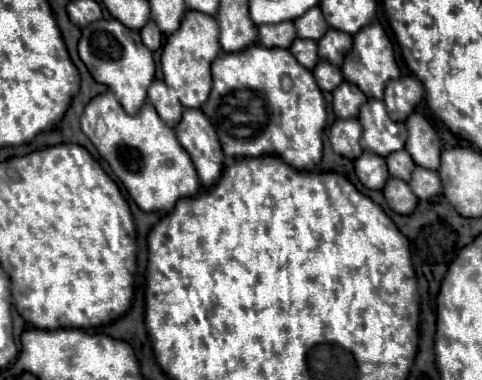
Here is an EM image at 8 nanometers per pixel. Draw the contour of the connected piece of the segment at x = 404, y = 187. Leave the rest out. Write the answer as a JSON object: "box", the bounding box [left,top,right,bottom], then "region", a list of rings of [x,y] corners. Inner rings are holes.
{"box":[383,177,417,215],"region":[[[389,177],[383,189],[383,195],[389,207],[401,215],[409,215],[417,205],[417,197],[413,197],[413,191],[409,189],[409,185],[405,181],[397,181],[395,177]]]}

